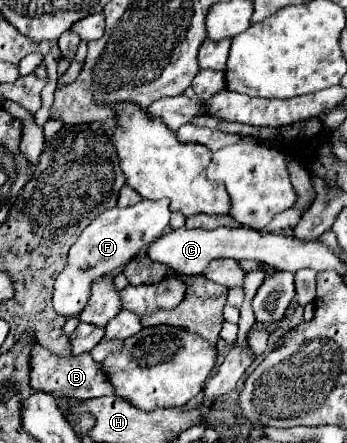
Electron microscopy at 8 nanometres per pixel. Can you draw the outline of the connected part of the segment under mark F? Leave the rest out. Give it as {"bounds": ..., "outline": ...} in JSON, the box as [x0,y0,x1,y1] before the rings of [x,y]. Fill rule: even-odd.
{"bounds":[52,200,170,318],"outline":[[[142,200],[140,204],[128,208],[114,206],[110,210],[104,210],[100,216],[96,216],[92,224],[86,226],[84,232],[78,236],[76,244],[70,248],[68,264],[56,278],[54,300],[52,300],[54,310],[66,318],[78,316],[90,298],[90,288],[94,280],[130,262],[140,250],[150,246],[154,238],[160,238],[164,234],[168,222],[170,222],[168,200],[156,200],[156,202]]]}

